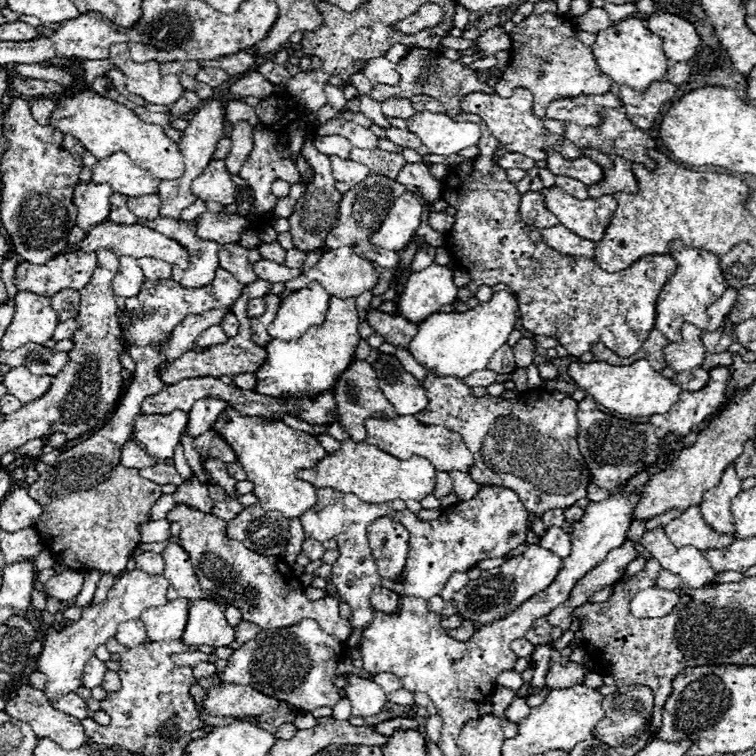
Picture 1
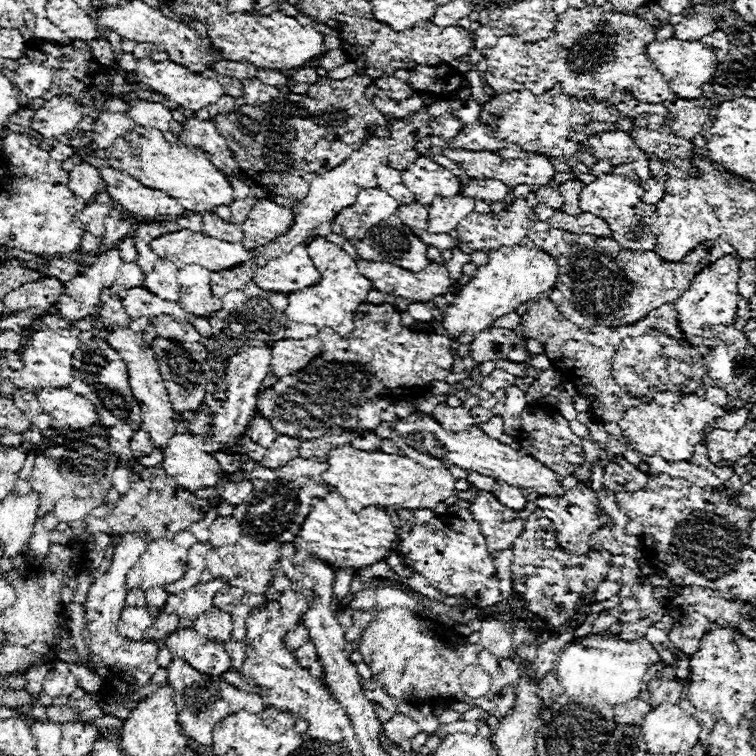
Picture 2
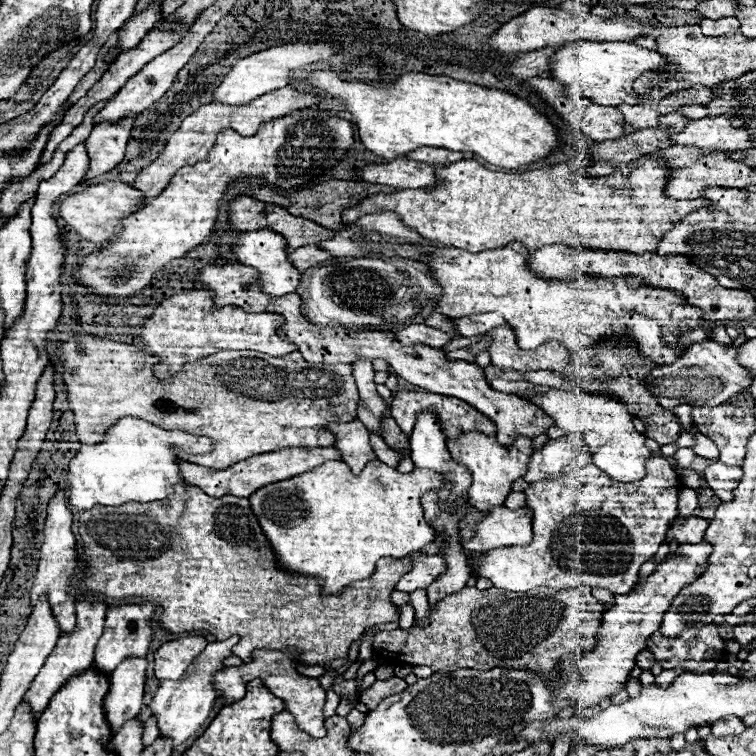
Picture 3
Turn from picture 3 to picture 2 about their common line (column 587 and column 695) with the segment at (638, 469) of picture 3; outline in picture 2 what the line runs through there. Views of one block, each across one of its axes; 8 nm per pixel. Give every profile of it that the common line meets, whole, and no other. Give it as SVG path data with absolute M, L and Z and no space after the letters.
M672 392L658 394L658 398L646 400L638 406L632 406L624 412L618 422L622 434L630 442L630 446L642 456L662 456L666 460L690 460L694 452L694 444L702 440L704 432L710 430L710 424L720 418L724 410L716 404L710 404L706 398L696 394L680 396Z

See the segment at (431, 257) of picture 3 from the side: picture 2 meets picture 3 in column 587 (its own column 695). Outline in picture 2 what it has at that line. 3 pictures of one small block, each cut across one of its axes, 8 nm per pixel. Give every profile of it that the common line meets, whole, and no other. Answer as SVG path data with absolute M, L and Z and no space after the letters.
M722 256L722 258L718 258L714 264L706 266L702 272L698 272L698 276L694 276L690 288L684 292L684 296L680 296L674 302L676 312L678 312L680 332L686 336L688 344L698 348L702 354L706 352L702 330L710 328L714 324L730 325L736 320L736 304L742 298L738 296L738 288L736 288L738 266L740 266L738 256Z

